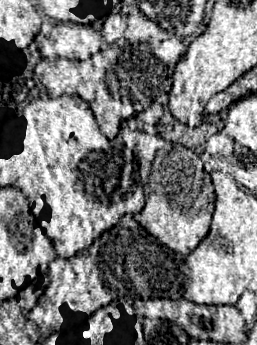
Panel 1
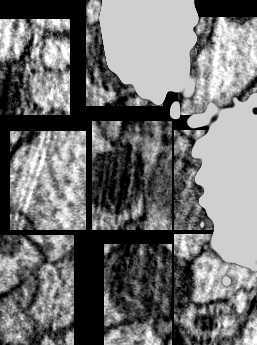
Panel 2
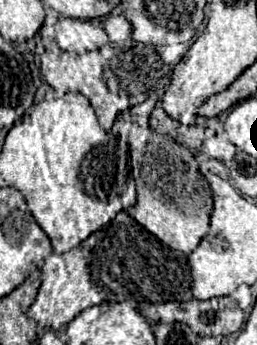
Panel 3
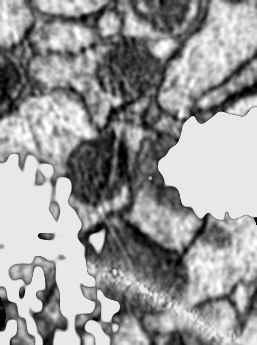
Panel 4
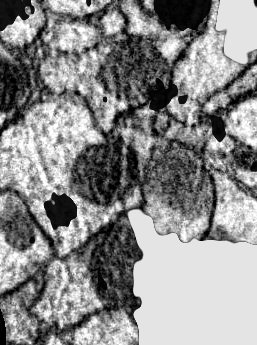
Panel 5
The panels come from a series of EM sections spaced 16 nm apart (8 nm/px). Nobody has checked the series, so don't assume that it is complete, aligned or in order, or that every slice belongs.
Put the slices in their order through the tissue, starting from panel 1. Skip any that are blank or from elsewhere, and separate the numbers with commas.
1, 4, 5, 2, 3

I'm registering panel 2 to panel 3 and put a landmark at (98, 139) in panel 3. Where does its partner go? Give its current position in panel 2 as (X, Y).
(104, 150)

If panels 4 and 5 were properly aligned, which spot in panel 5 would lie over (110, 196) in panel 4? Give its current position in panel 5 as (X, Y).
(122, 197)

